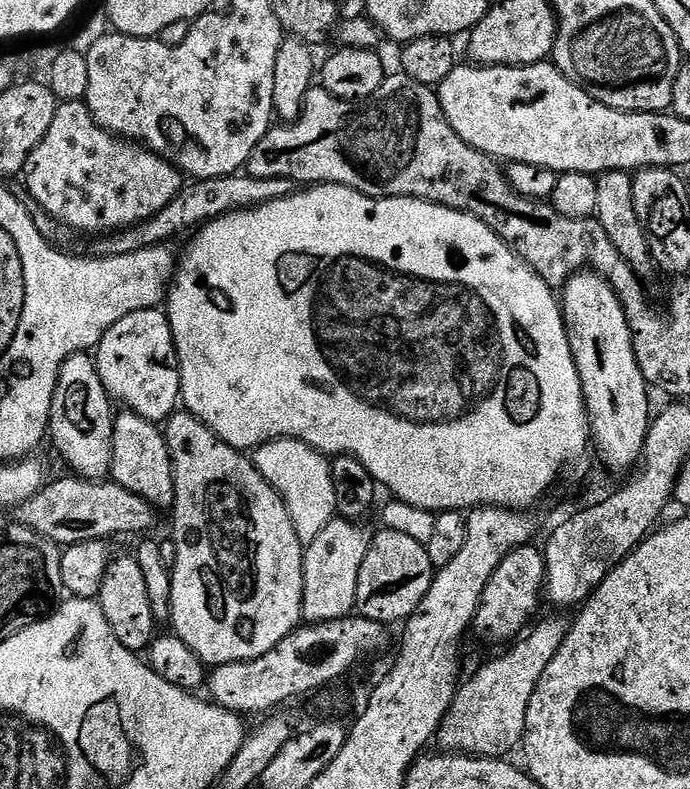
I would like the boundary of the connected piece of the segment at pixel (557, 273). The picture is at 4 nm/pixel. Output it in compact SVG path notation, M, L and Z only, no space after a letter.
M313 86L308 89L308 95L306 97L306 103L303 106L301 112L301 125L306 125L306 132L308 134L308 140L310 144L304 144L300 147L293 148L298 142L298 134L296 131L290 129L293 127L284 126L284 129L279 126L273 126L269 128L266 135L263 136L262 140L258 142L257 146L251 152L251 156L245 164L245 171L248 172L249 176L256 180L274 180L276 178L292 178L300 182L306 182L305 184L346 184L350 188L357 190L371 190L376 194L383 194L385 196L416 196L419 200L430 200L433 204L444 204L448 208L459 208L462 212L471 212L473 216L483 217L484 211L487 208L504 208L508 207L510 211L516 216L525 216L528 220L538 220L538 228L542 231L542 238L534 238L531 240L530 245L524 249L525 259L532 264L533 267L539 272L540 276L547 282L548 285L553 288L559 287L565 279L565 272L571 270L573 266L580 266L580 264L588 264L588 266L596 266L592 264L592 256L588 256L588 252L592 252L592 244L596 244L596 240L607 240L609 235L606 234L606 230L601 226L600 221L595 217L588 217L582 219L572 219L564 215L560 215L553 205L549 201L536 199L534 197L524 197L519 192L513 192L512 186L505 176L505 169L501 167L499 163L493 157L487 156L484 152L478 151L474 146L470 146L462 138L458 138L458 134L444 121L444 117L440 115L439 103L432 102L432 104L424 104L420 109L407 108L404 104L388 104L385 108L372 108L369 112L350 112L351 107L343 102L342 100L332 96L331 92L325 90L322 86Z

